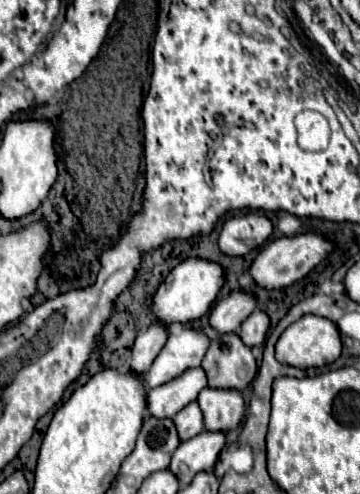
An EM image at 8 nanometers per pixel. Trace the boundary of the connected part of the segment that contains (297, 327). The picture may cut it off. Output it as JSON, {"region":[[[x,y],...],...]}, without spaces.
{"region":[[[318,315],[300,317],[280,335],[280,339],[276,343],[276,359],[286,365],[294,365],[294,367],[302,367],[302,369],[328,365],[338,359],[340,351],[342,351],[342,341],[340,341],[336,323],[326,317],[318,317]]]}

